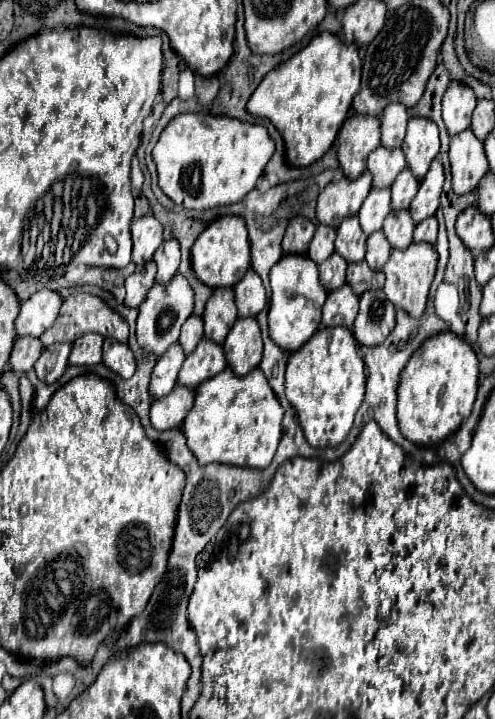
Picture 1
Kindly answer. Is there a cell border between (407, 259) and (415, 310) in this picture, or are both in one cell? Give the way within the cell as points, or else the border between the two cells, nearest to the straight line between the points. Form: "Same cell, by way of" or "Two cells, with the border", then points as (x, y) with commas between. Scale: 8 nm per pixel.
Same cell, by way of (411, 280)

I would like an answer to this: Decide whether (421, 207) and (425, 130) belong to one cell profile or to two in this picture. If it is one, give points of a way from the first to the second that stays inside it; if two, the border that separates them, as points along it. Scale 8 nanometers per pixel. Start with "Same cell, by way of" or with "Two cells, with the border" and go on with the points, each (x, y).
Two cells, with the border (420, 181), (424, 179), (424, 176), (426, 176), (428, 170), (430, 169), (431, 163), (435, 160)

